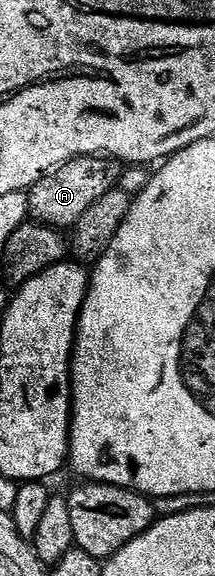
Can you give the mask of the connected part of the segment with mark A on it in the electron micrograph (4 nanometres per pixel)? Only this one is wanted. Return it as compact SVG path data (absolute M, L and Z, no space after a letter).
M83 155L66 160L63 165L54 166L51 173L34 184L32 190L32 217L44 225L63 231L73 230L74 224L103 195L108 195L118 184L123 166L114 158L105 155Z

